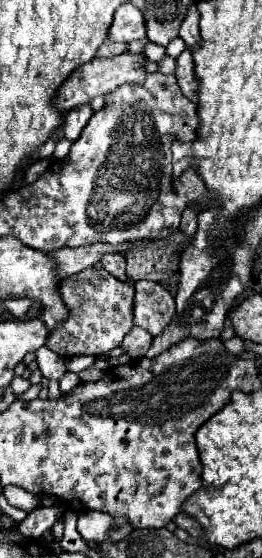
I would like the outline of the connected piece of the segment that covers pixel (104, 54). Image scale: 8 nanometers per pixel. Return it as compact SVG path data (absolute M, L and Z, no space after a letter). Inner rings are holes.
M106 40L106 42L98 48L96 58L110 58L110 56L118 56L118 54L122 54L122 52L126 52L126 44Z

